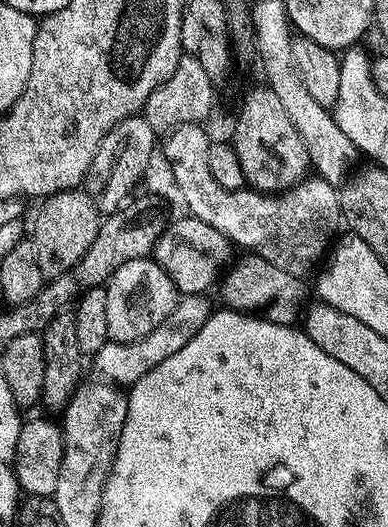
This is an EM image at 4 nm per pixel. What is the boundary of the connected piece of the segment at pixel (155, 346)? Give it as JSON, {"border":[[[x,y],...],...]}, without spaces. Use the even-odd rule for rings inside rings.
{"border":[[[199,295],[183,296],[176,304],[174,311],[150,333],[138,341],[109,341],[102,350],[105,352],[106,366],[104,372],[113,379],[117,386],[131,387],[142,375],[148,374],[163,359],[168,359],[176,351],[180,351],[202,329],[212,309],[202,305],[203,298]]]}

